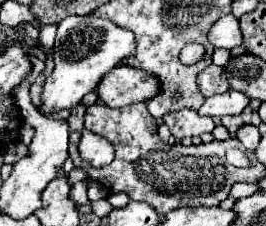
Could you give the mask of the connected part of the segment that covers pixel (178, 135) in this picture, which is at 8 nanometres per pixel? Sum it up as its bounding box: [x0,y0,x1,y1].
[164,109,216,139]

